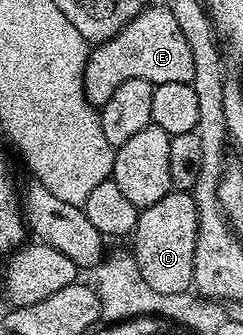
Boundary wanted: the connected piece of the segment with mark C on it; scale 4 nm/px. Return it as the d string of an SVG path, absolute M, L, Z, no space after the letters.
M170 189L155 201L155 205L138 210L137 224L131 236L131 254L143 281L147 281L156 293L183 294L192 288L196 236L197 210L190 192Z

